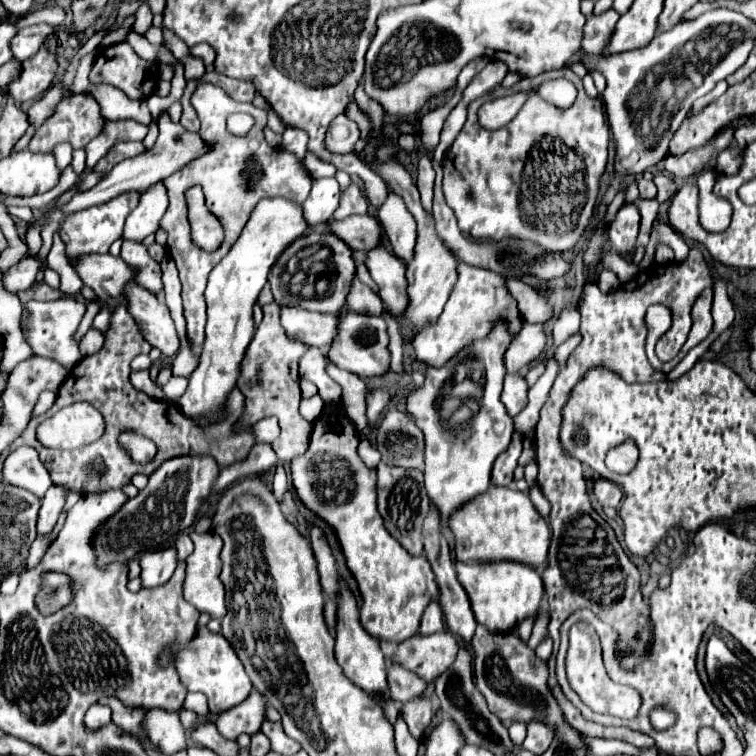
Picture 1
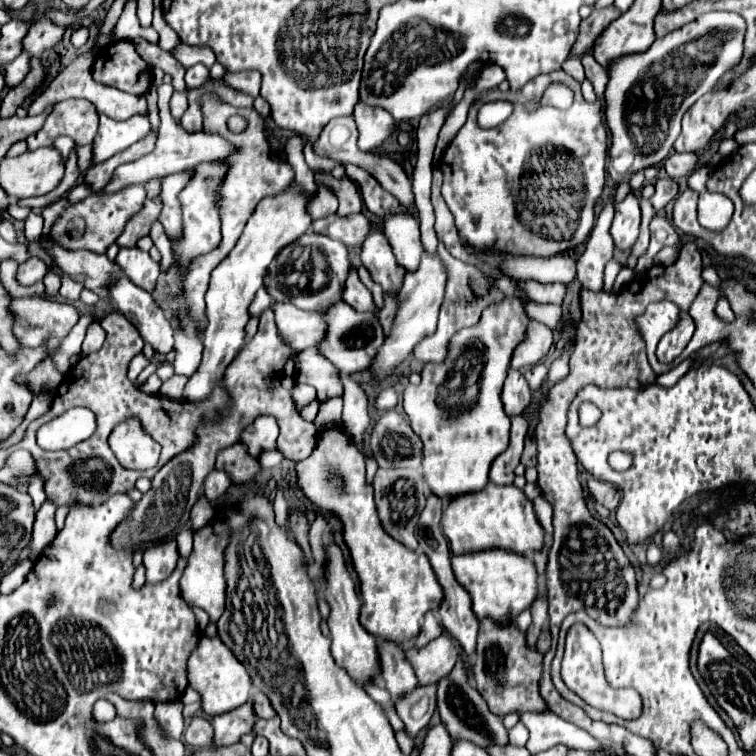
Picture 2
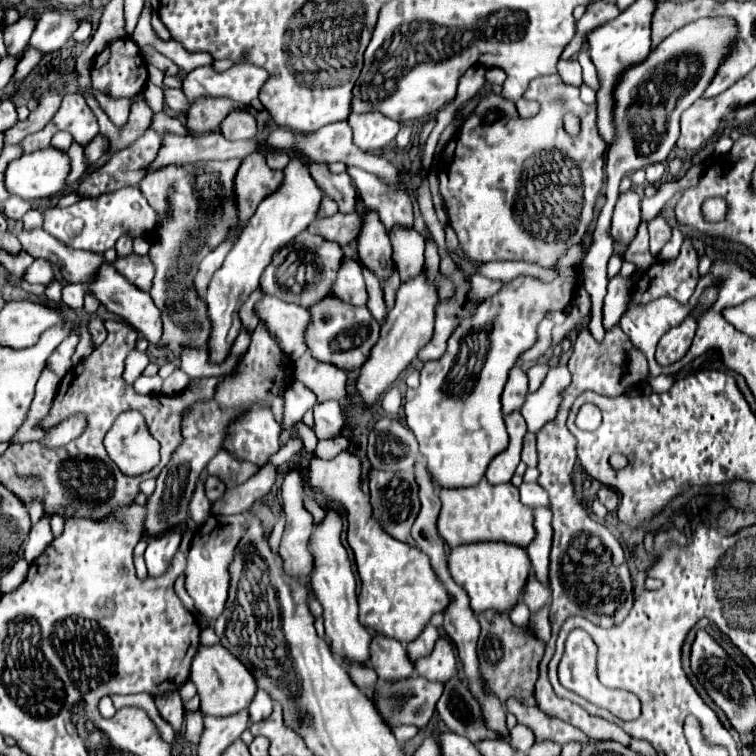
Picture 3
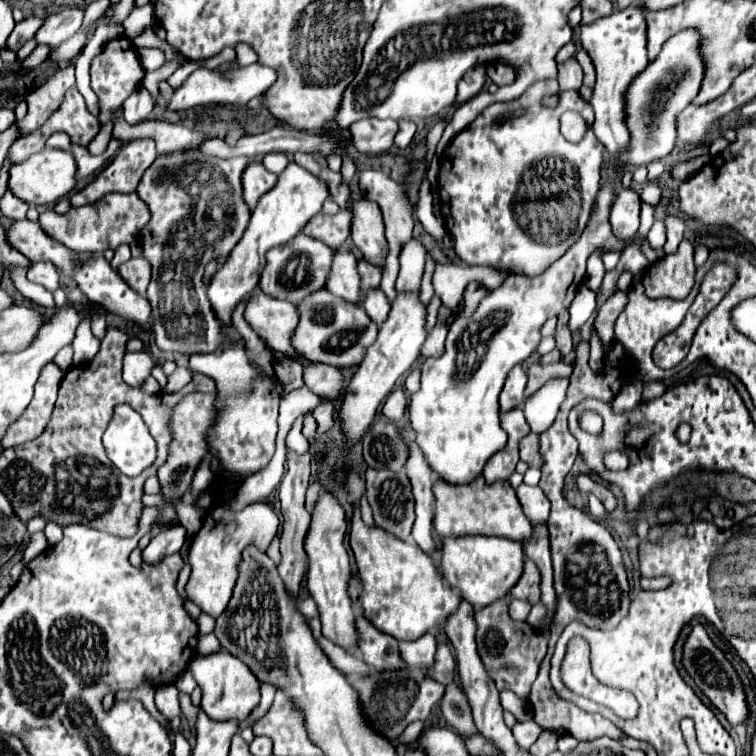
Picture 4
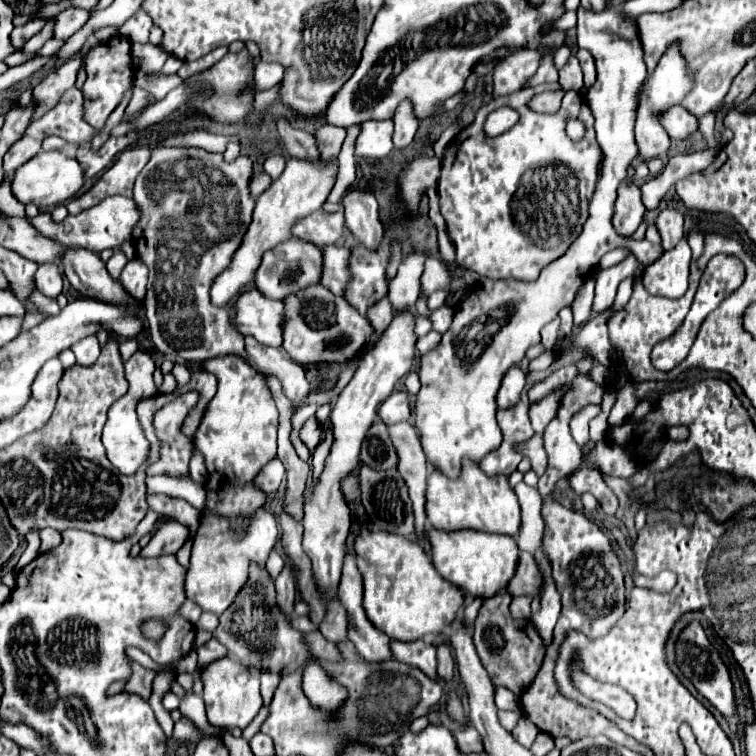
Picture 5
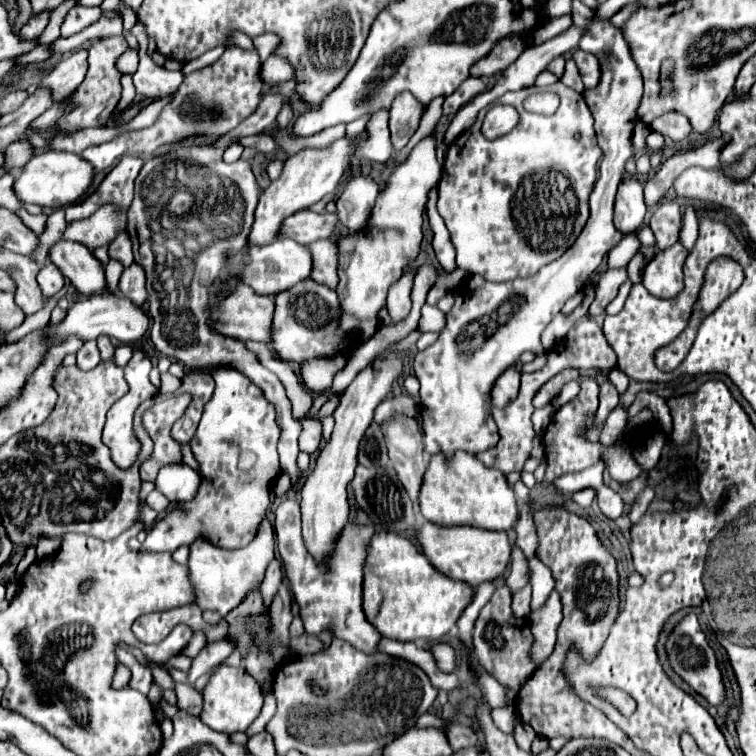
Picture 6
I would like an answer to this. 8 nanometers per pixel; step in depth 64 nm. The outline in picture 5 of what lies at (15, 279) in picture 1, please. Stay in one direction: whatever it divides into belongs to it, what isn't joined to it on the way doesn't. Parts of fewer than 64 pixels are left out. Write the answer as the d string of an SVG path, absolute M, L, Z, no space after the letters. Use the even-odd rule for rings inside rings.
M46 262L38 266L36 272L36 288L50 298L56 298L62 292L62 274L58 270L58 264Z

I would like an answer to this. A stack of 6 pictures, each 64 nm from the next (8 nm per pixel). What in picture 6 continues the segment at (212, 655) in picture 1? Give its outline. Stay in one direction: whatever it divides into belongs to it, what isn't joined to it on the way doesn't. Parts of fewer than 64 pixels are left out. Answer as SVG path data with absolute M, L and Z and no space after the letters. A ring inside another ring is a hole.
M218 666L202 694L204 694L204 710L200 714L200 720L212 730L224 734L246 732L250 724L260 716L264 702L256 680L252 680L252 676L244 672L244 668L230 668L230 666Z

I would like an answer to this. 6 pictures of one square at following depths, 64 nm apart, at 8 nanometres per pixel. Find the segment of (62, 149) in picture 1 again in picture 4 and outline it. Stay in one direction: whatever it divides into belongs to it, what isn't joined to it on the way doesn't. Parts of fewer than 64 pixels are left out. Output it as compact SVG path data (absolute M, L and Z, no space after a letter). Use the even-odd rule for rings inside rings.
M57 132L50 136L50 138L46 141L46 145L53 148L68 150L71 145L71 140L67 134Z

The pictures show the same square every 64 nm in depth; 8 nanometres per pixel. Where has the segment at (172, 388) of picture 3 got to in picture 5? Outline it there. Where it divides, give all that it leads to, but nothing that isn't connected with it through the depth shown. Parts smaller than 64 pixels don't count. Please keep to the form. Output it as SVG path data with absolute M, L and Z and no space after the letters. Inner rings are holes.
M176 362L172 374L174 374L176 380L178 380L178 388L182 388L182 386L190 380L190 370L188 370L188 366L186 366L184 362Z

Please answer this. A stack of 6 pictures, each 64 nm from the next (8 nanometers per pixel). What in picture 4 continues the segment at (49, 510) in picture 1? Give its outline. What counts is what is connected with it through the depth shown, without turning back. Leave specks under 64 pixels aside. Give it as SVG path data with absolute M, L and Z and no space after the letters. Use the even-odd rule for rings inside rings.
M38 532L38 534L34 534L32 536L32 542L26 546L26 550L24 550L24 556L22 556L22 562L26 564L28 560L32 560L32 558L36 558L42 550L46 548L46 538L44 538L44 534L42 532Z

